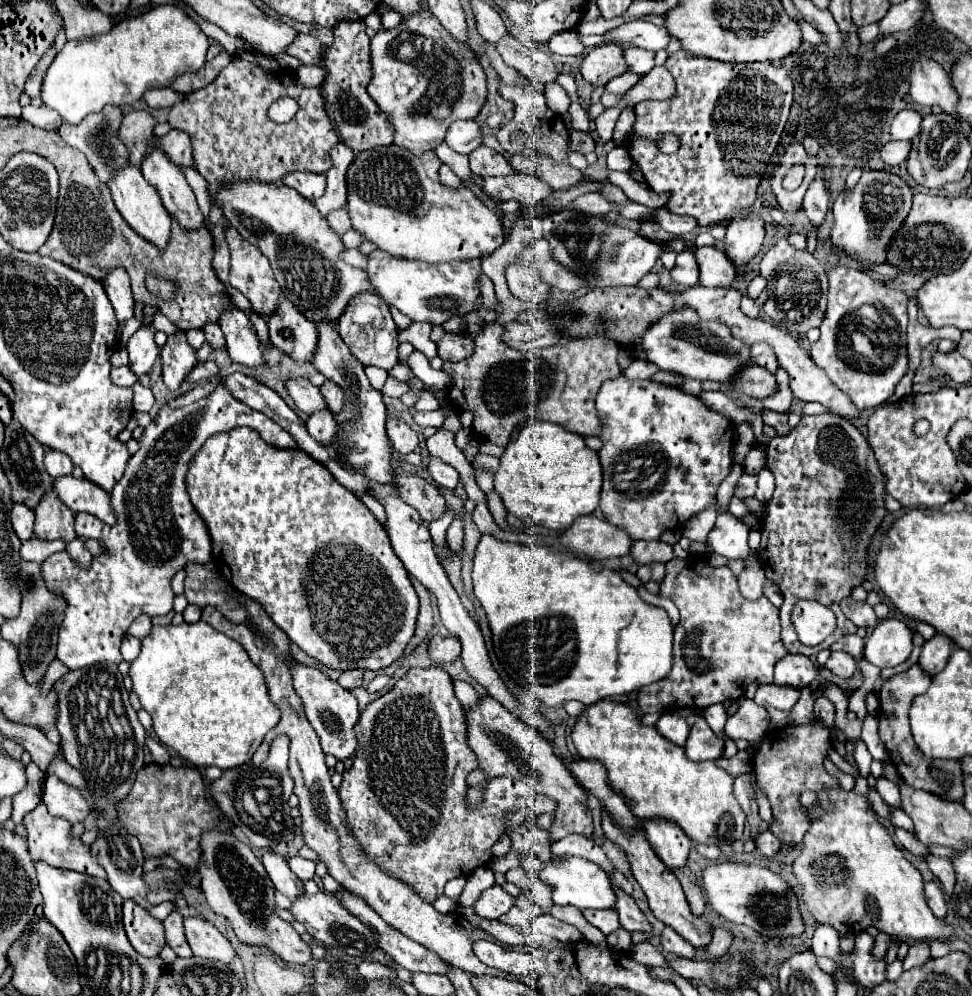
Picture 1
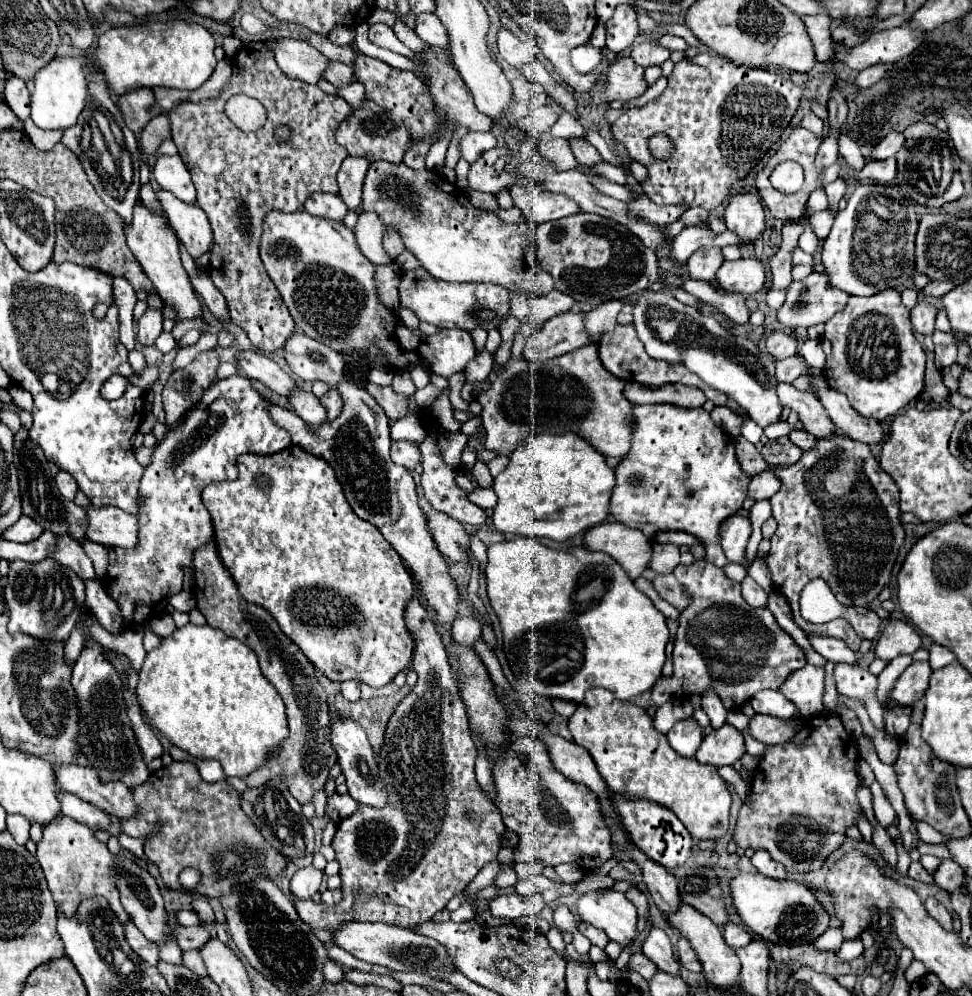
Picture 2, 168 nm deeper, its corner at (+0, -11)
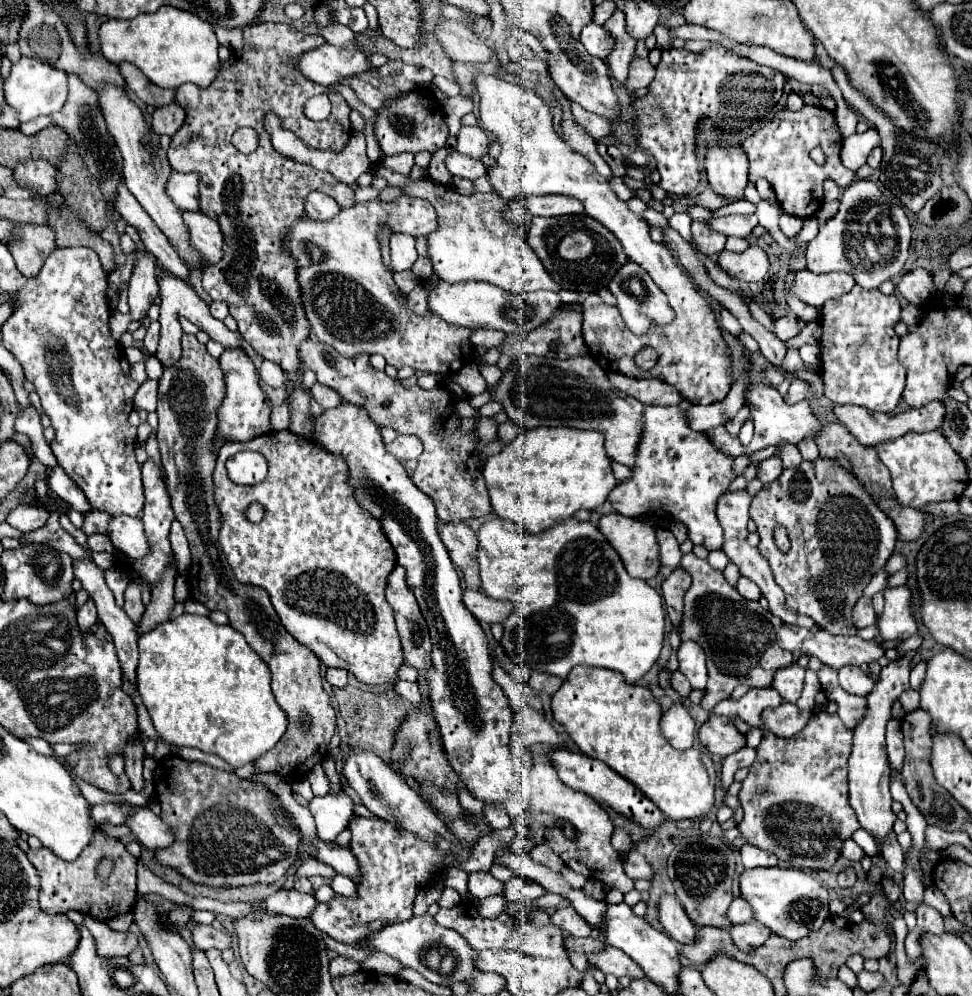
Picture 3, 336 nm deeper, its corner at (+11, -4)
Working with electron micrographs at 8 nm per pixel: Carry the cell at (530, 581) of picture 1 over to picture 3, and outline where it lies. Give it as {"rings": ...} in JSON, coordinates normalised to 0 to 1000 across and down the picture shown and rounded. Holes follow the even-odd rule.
{"rings":[[[505,520],[499,526],[493,528],[491,532],[491,540],[493,540],[493,576],[495,576],[495,590],[501,598],[509,600],[509,602],[526,602],[530,612],[524,616],[524,620],[517,624],[517,643],[515,649],[520,651],[522,659],[530,665],[530,667],[540,667],[546,673],[557,673],[557,675],[565,675],[571,677],[575,681],[581,681],[583,675],[594,669],[594,667],[606,667],[606,669],[616,669],[616,671],[627,671],[627,673],[635,673],[643,679],[645,687],[653,687],[657,681],[662,681],[670,669],[676,665],[678,655],[682,651],[682,641],[684,641],[684,612],[682,612],[682,600],[678,594],[674,594],[664,582],[651,580],[645,576],[637,556],[631,552],[631,548],[627,546],[627,542],[618,536],[618,532],[614,530],[614,526],[610,524],[598,524],[594,520],[583,520],[575,526],[571,526],[569,530],[557,532],[552,536],[546,536],[542,532],[538,532],[534,526],[528,526],[524,522],[517,520]]]}

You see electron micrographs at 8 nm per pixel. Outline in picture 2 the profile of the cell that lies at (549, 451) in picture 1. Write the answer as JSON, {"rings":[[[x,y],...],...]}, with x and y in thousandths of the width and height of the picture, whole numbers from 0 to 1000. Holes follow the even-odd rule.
{"rings":[[[546,437],[529,451],[523,469],[508,481],[512,497],[508,529],[514,535],[582,543],[623,523],[632,485],[632,473],[623,467],[621,457],[595,437]]]}

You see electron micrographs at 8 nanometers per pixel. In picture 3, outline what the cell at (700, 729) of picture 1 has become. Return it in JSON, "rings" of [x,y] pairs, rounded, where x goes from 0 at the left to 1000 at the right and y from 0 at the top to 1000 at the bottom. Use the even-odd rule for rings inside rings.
{"rings":[[[731,719],[719,731],[719,745],[731,755],[742,761],[760,755],[766,749],[766,739],[758,733],[752,721],[748,719]]]}

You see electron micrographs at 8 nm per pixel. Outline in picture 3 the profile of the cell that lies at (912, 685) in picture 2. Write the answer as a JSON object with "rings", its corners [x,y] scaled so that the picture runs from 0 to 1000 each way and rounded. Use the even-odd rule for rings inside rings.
{"rings":[[[944,653],[933,656],[931,661],[925,661],[921,665],[915,665],[904,675],[904,685],[900,687],[898,695],[892,699],[892,717],[886,727],[878,733],[878,755],[873,761],[873,803],[876,811],[882,817],[882,823],[888,833],[892,833],[902,849],[906,851],[906,845],[913,841],[913,837],[919,835],[921,817],[917,813],[917,797],[915,797],[915,767],[913,767],[913,753],[910,753],[910,727],[917,721],[917,707],[921,701],[927,699],[935,691],[935,675],[937,665]]]}

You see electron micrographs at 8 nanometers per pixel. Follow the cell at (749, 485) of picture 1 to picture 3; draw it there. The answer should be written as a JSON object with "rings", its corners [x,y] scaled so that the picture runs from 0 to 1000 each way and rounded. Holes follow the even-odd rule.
{"rings":[[[793,458],[789,462],[785,462],[779,470],[779,480],[785,484],[785,486],[791,486],[795,482],[801,480],[801,476],[806,474],[806,464],[801,458]]]}

